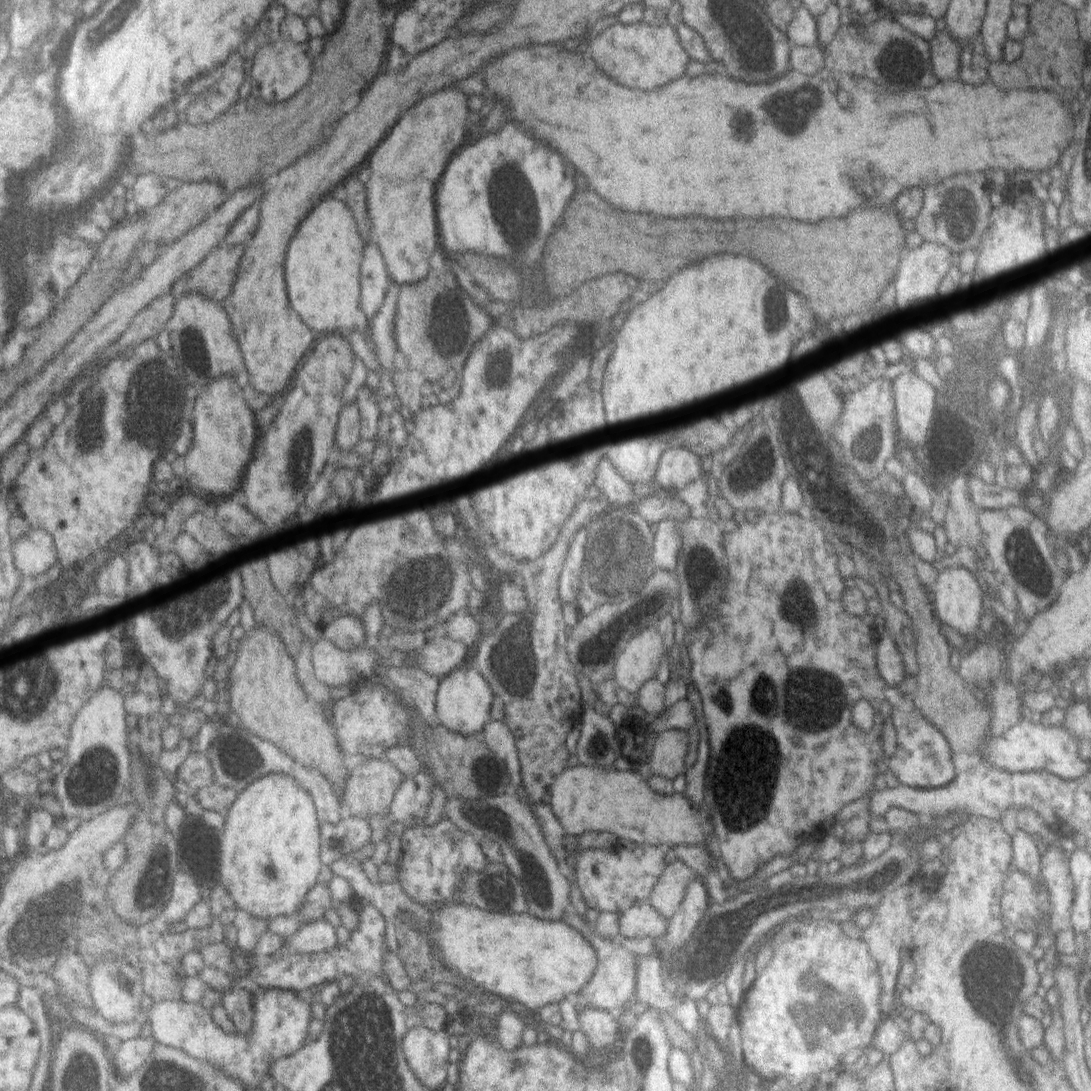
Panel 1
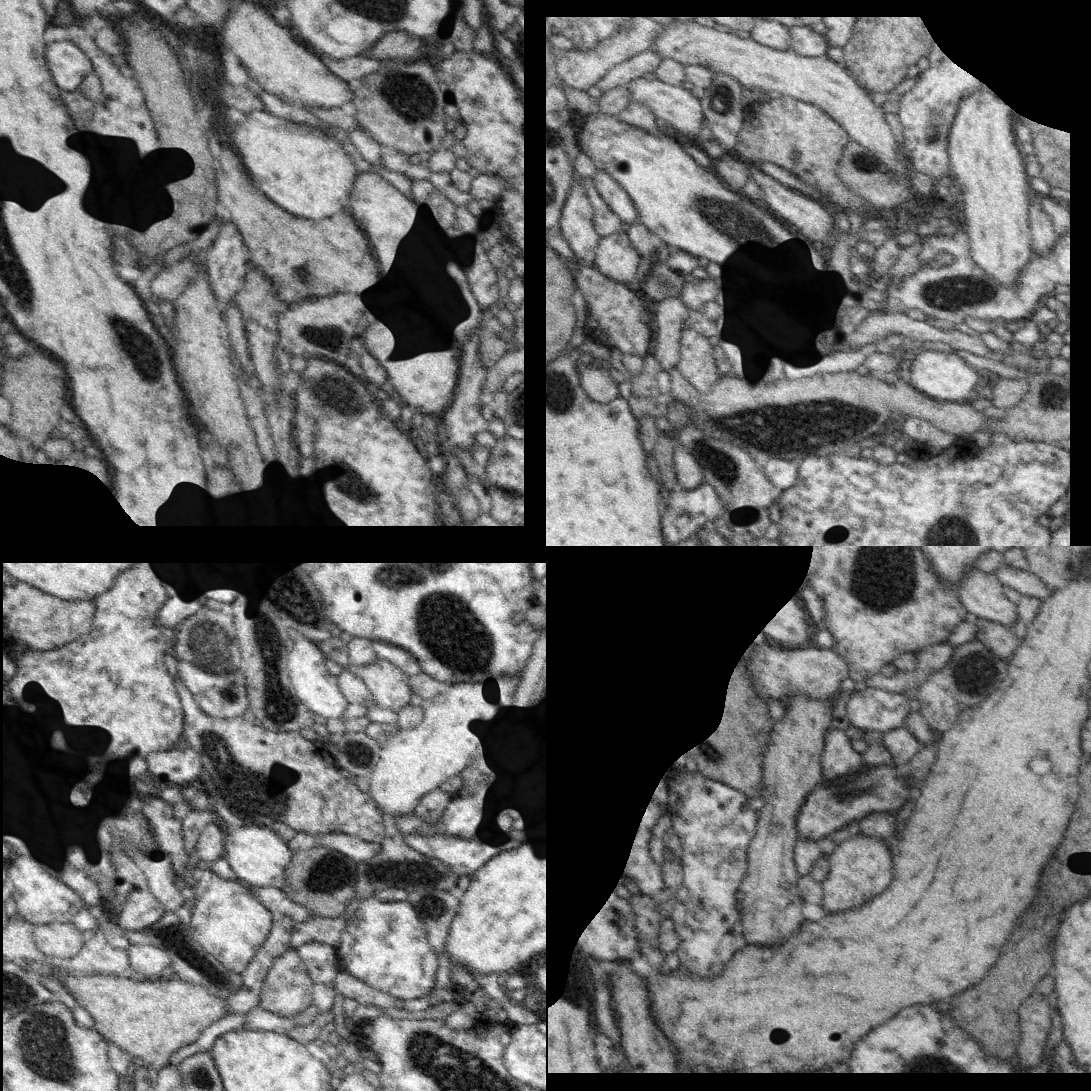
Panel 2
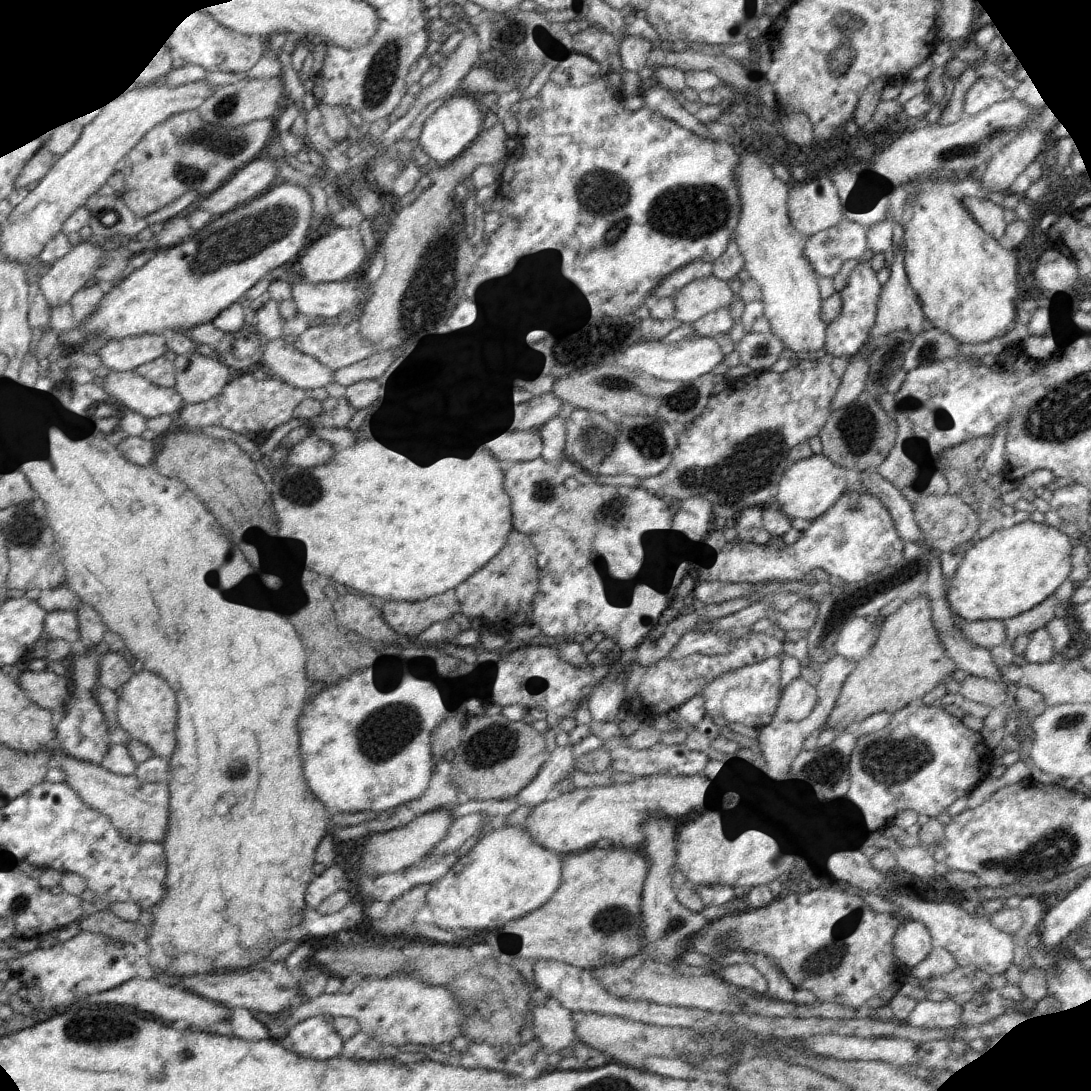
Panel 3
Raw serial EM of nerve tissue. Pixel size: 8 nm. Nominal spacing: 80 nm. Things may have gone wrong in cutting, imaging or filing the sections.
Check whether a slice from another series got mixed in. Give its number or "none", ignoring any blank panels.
none

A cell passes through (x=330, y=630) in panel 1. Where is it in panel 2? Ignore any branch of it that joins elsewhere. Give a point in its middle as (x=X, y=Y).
(x=142, y=909)

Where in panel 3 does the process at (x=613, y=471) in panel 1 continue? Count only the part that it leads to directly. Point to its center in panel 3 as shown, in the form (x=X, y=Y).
(x=553, y=433)

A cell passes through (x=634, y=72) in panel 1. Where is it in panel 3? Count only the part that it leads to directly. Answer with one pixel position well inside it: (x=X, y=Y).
(x=148, y=711)

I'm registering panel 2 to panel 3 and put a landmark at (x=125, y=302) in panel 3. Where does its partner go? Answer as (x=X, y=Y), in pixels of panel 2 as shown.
(x=652, y=159)

